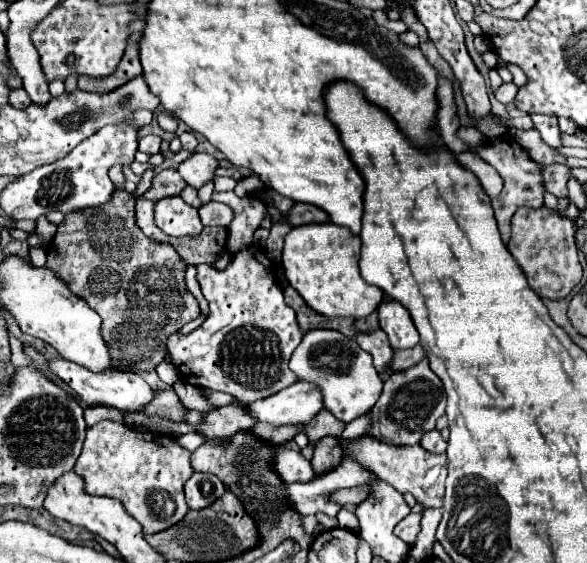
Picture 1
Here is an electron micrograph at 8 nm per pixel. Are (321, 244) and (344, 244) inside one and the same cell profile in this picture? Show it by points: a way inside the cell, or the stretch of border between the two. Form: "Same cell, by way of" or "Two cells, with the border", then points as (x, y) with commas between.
Same cell, by way of (334, 231)

